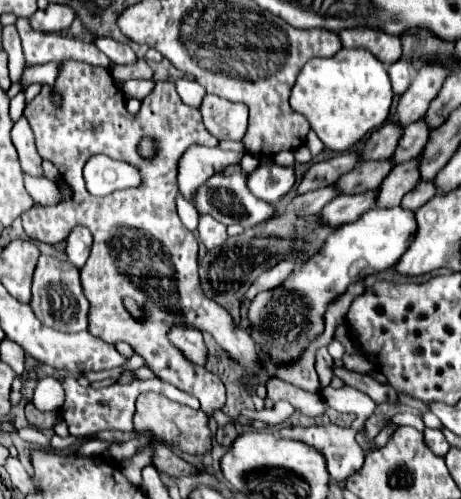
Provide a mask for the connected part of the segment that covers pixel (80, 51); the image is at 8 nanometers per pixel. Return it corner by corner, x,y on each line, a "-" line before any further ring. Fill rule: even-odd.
26,18
16,22
16,28
22,38
22,48
26,56
26,66
38,66
52,60
80,60
98,64
104,68
112,68
110,60
92,44
92,42
78,42
72,38
62,38
56,34
42,34
28,26

